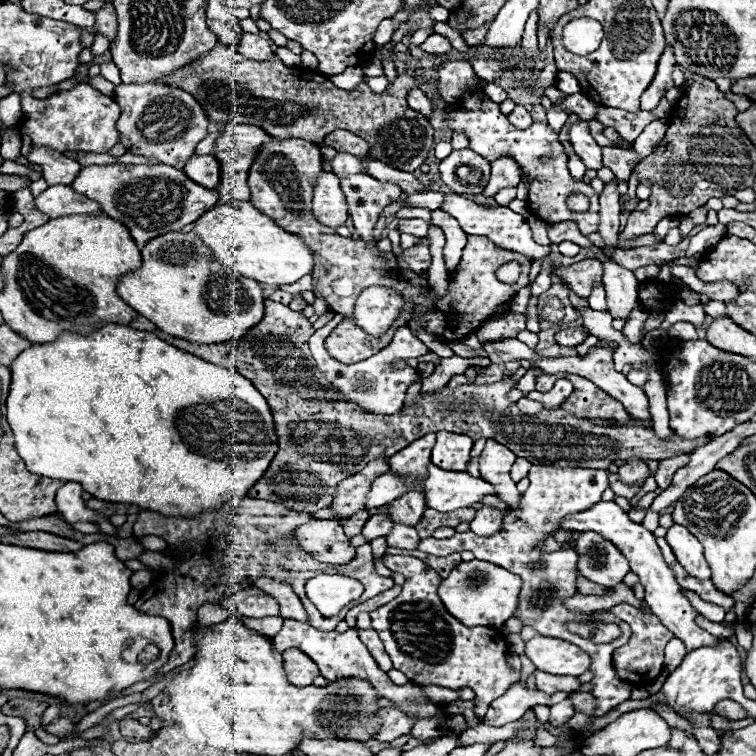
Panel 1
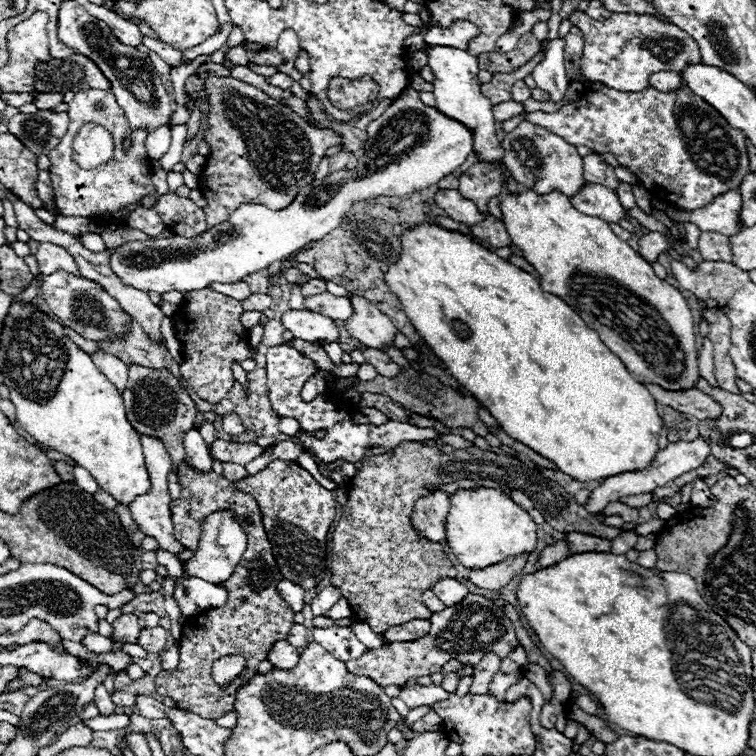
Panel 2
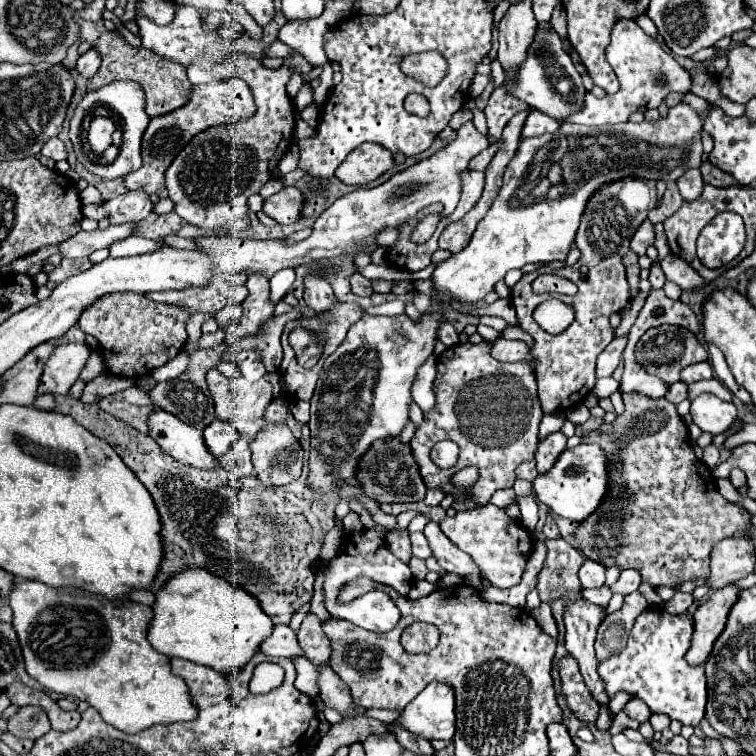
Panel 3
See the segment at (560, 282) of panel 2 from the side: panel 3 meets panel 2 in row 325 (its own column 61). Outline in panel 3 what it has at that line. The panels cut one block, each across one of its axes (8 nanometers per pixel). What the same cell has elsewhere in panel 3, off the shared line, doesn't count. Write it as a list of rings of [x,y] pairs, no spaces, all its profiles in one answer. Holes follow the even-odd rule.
[[[16,580],[12,584],[12,590],[10,590],[10,596],[8,596],[8,606],[12,608],[14,612],[14,630],[18,634],[18,640],[20,640],[20,646],[22,646],[22,654],[24,654],[24,662],[26,662],[26,672],[38,680],[44,688],[52,690],[52,692],[58,692],[58,694],[70,694],[70,696],[76,696],[84,702],[88,702],[92,708],[96,708],[100,712],[100,716],[112,724],[114,728],[126,732],[126,734],[136,734],[144,728],[150,728],[154,724],[172,724],[172,722],[184,722],[184,720],[194,720],[196,718],[196,708],[188,696],[188,686],[178,680],[172,672],[170,672],[170,658],[156,652],[150,642],[146,640],[146,630],[148,630],[148,624],[152,620],[152,608],[150,606],[144,606],[144,604],[136,604],[132,602],[130,598],[120,598],[116,602],[112,600],[106,600],[104,596],[94,596],[92,592],[82,592],[80,588],[50,588],[38,580]]]

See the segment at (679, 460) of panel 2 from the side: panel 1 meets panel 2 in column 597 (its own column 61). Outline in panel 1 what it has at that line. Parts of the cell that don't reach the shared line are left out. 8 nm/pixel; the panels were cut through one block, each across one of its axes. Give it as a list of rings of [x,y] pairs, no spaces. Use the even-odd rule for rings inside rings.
[[[66,482],[56,494],[58,514],[62,514],[62,518],[70,524],[96,522],[102,518],[100,512],[86,506],[86,500],[82,498],[82,494],[84,494],[84,490],[78,482]]]

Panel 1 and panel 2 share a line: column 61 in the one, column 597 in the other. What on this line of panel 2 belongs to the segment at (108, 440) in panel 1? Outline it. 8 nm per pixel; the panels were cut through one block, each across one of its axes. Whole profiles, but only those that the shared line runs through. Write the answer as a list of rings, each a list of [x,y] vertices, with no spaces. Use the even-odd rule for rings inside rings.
[[[420,224],[420,226],[406,228],[402,238],[400,238],[400,242],[402,242],[400,244],[400,260],[388,268],[388,272],[384,274],[384,284],[390,288],[392,294],[396,294],[400,298],[400,304],[402,304],[404,312],[408,314],[412,326],[420,332],[420,336],[426,340],[426,344],[432,348],[432,352],[444,362],[446,370],[464,388],[468,388],[472,392],[472,396],[484,408],[488,408],[488,412],[496,418],[500,428],[510,438],[530,446],[534,452],[538,452],[540,456],[544,456],[550,462],[554,462],[558,466],[558,470],[562,470],[564,474],[572,476],[572,478],[576,478],[580,482],[602,480],[602,478],[608,478],[608,476],[614,476],[614,474],[648,468],[648,464],[658,454],[658,438],[660,438],[662,424],[664,424],[656,402],[652,400],[650,392],[626,370],[626,366],[620,362],[620,358],[614,356],[602,344],[602,340],[596,336],[596,332],[590,330],[584,324],[584,320],[562,298],[558,298],[554,294],[548,294],[548,292],[544,294],[540,284],[536,282],[536,278],[532,274],[520,270],[518,266],[510,264],[508,260],[498,258],[484,244],[476,242],[474,238],[470,238],[470,236],[466,236],[462,232],[446,230],[446,228],[434,226],[434,224]]]

